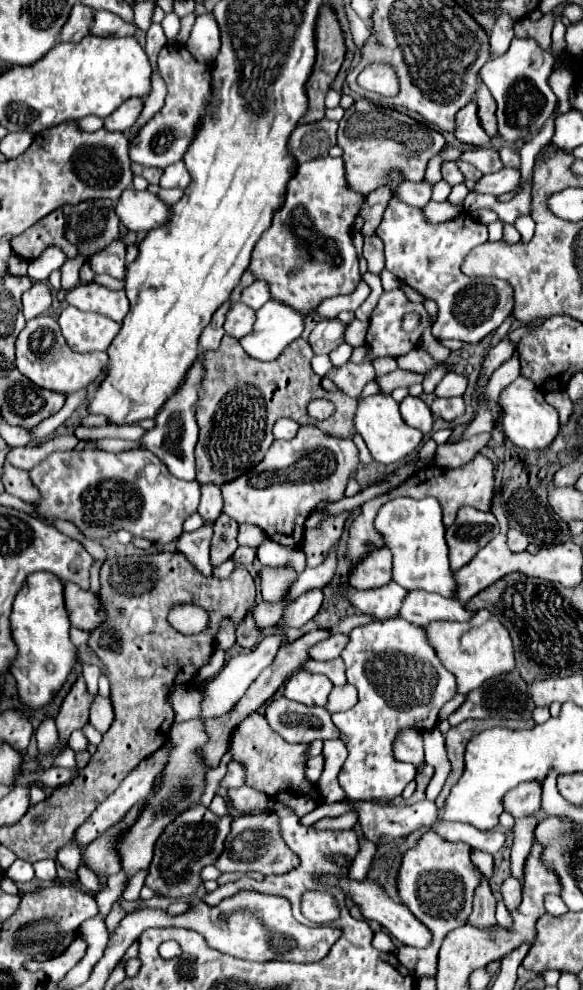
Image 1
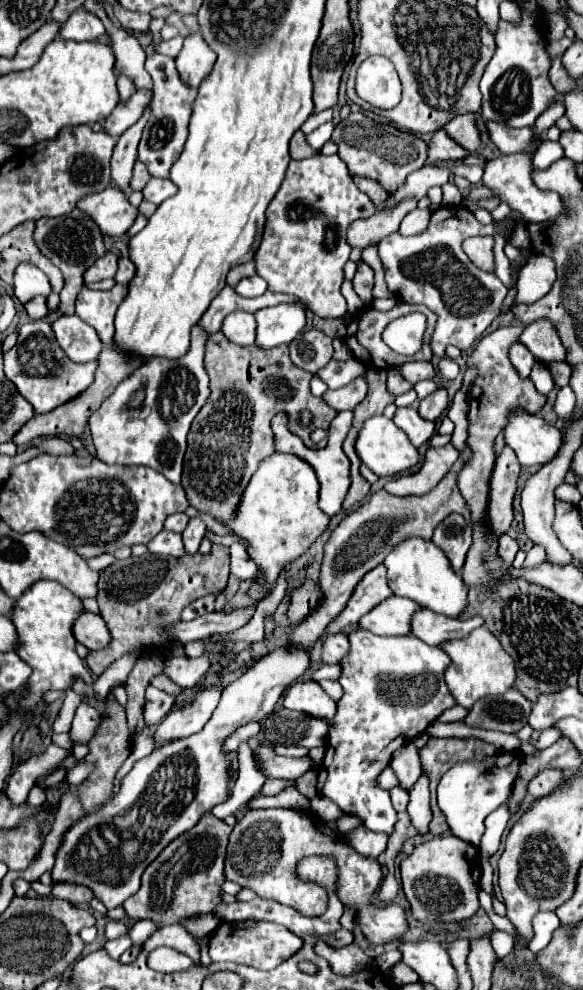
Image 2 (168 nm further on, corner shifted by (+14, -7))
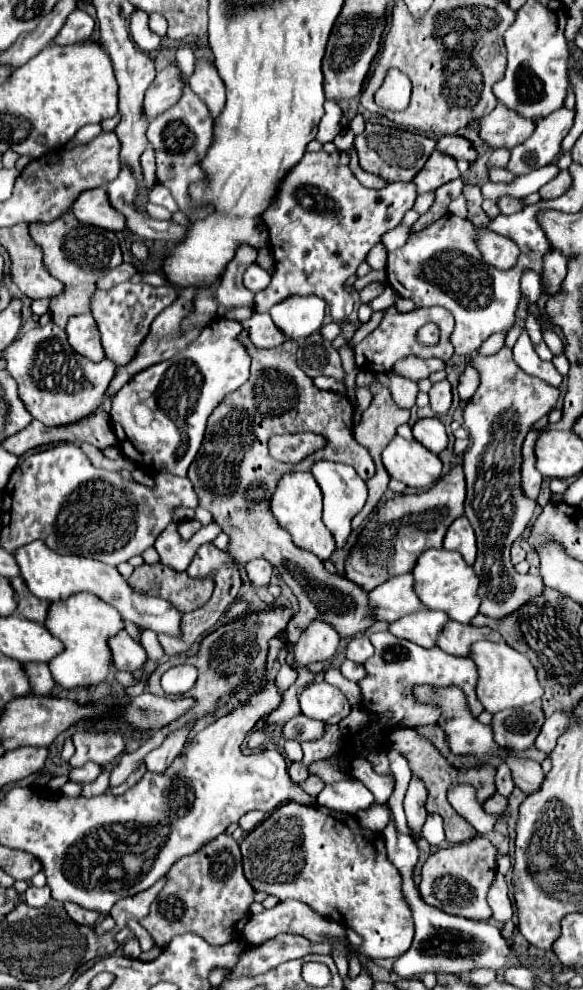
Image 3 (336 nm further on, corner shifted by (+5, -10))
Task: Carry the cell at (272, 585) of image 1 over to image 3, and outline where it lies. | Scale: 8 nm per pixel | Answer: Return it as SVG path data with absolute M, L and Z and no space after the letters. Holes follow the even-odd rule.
M310 472L282 474L276 482L276 490L270 500L270 512L278 526L292 536L292 542L298 548L316 554L320 560L330 558L330 554L336 550L334 536L330 530L326 530L322 522L322 490Z

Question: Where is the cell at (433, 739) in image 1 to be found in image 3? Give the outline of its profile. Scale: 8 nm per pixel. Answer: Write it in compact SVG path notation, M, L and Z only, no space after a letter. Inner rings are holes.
M428 814L426 822L422 826L422 836L428 840L430 846L440 846L444 842L444 828L442 828L440 814Z

